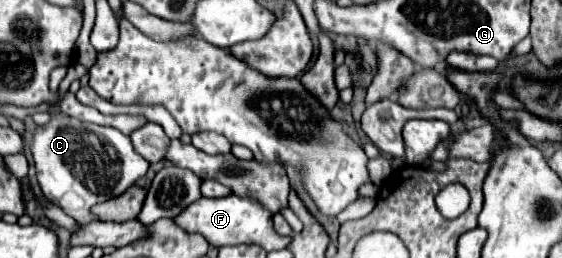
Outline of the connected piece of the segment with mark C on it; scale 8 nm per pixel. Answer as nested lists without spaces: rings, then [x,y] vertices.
[[[61,112],[53,114],[45,126],[35,128],[29,148],[41,192],[79,224],[93,222],[91,208],[95,204],[123,194],[149,168],[149,162],[135,152],[129,136],[115,128],[81,122]]]

